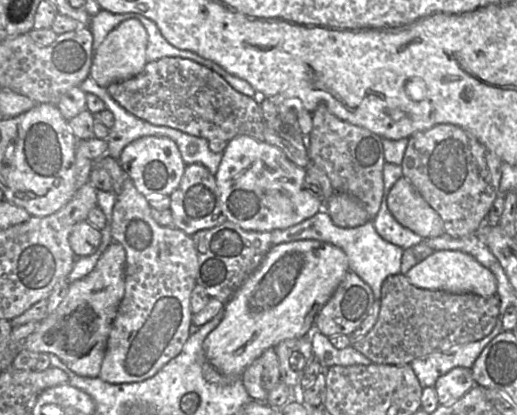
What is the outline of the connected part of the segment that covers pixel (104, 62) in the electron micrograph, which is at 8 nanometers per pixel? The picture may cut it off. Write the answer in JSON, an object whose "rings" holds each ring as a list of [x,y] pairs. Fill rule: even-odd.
{"rings":[[[136,18],[121,22],[106,37],[104,42],[94,51],[90,77],[107,88],[112,83],[128,80],[143,71],[146,64],[148,34],[143,24]]]}

